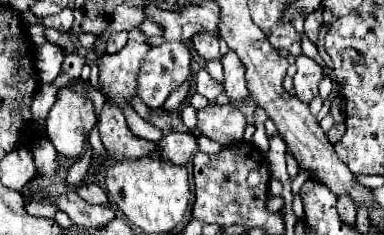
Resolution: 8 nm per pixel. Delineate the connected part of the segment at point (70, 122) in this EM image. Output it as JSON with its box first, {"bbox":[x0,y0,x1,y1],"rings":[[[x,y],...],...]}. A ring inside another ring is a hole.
{"bbox":[45,89,95,159],"rings":[[[59,89],[55,111],[49,111],[45,133],[65,159],[77,159],[83,153],[83,141],[95,125],[93,103],[71,89]]]}

